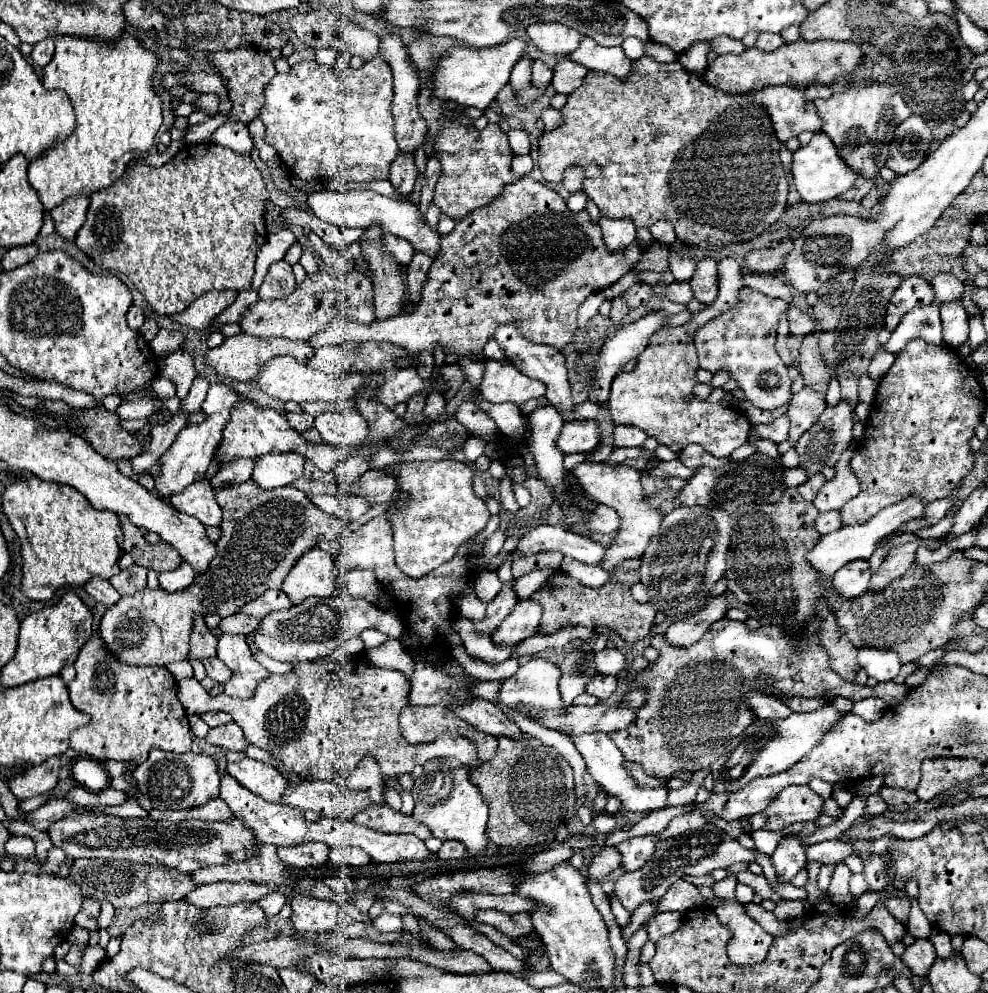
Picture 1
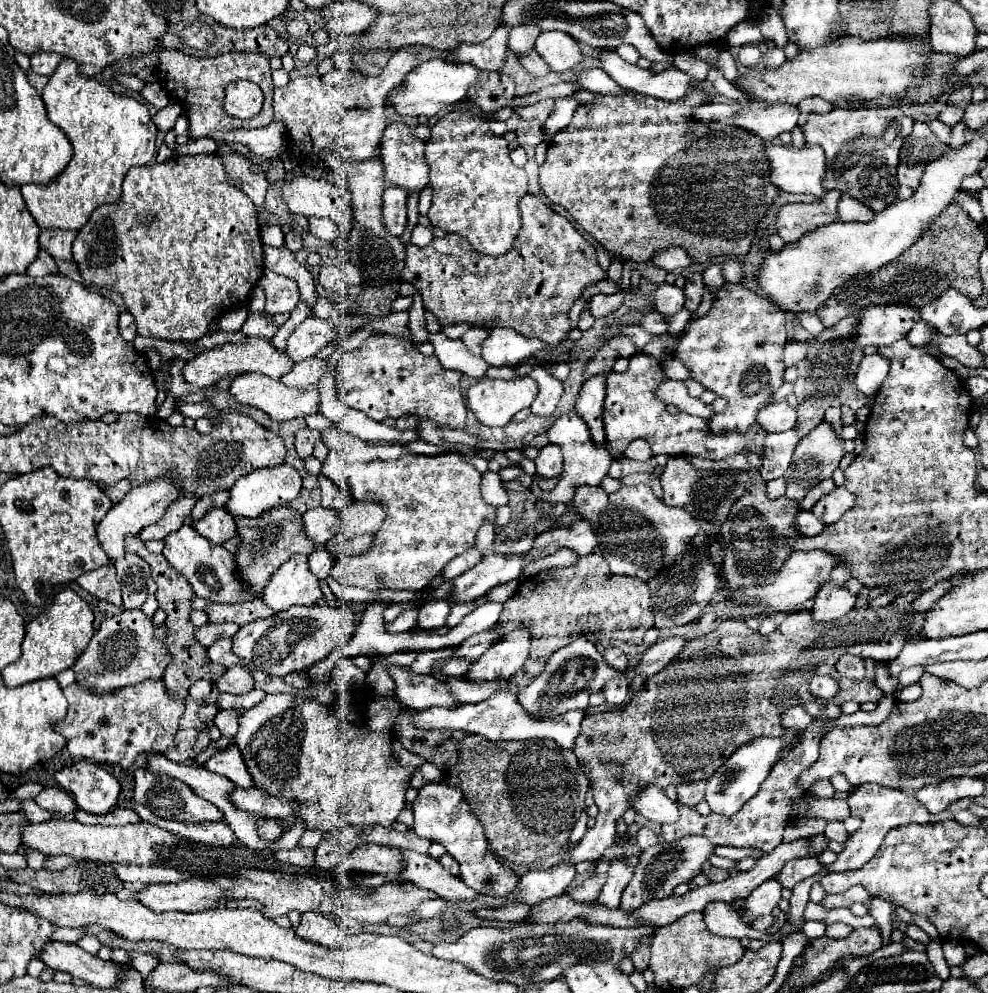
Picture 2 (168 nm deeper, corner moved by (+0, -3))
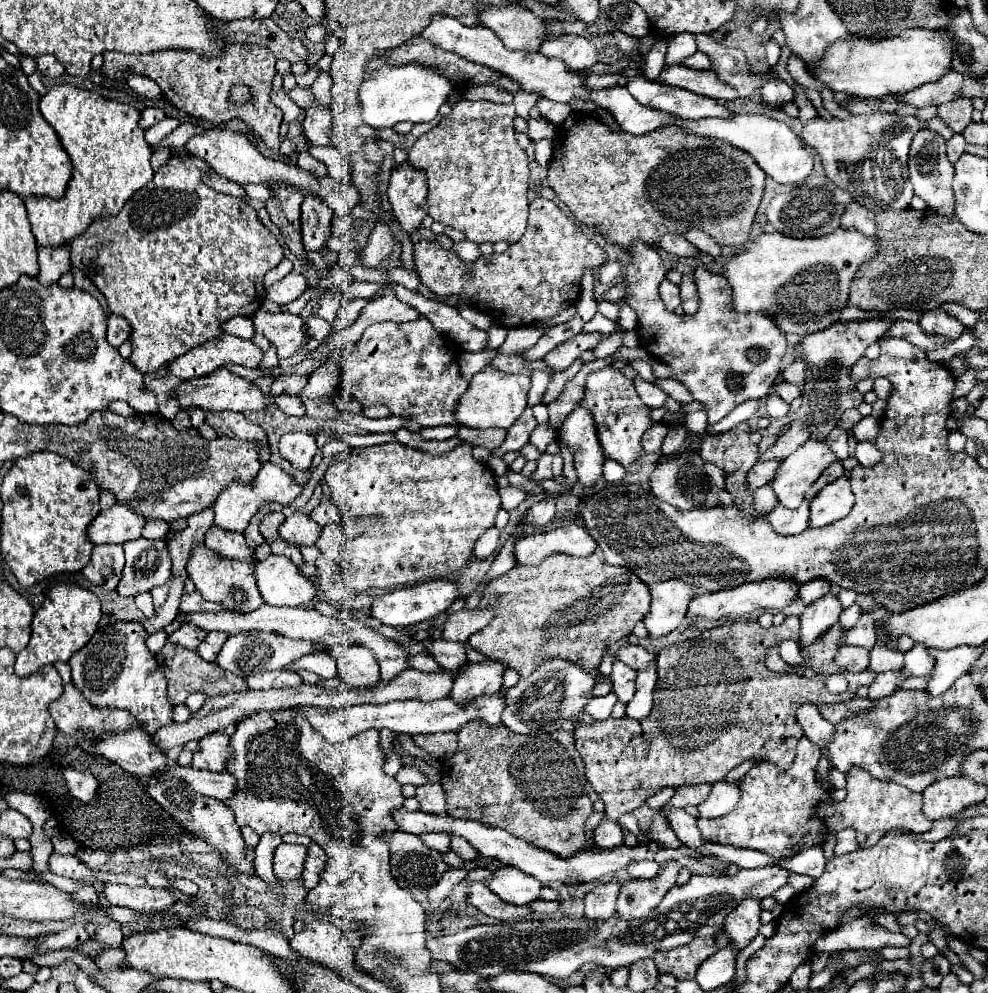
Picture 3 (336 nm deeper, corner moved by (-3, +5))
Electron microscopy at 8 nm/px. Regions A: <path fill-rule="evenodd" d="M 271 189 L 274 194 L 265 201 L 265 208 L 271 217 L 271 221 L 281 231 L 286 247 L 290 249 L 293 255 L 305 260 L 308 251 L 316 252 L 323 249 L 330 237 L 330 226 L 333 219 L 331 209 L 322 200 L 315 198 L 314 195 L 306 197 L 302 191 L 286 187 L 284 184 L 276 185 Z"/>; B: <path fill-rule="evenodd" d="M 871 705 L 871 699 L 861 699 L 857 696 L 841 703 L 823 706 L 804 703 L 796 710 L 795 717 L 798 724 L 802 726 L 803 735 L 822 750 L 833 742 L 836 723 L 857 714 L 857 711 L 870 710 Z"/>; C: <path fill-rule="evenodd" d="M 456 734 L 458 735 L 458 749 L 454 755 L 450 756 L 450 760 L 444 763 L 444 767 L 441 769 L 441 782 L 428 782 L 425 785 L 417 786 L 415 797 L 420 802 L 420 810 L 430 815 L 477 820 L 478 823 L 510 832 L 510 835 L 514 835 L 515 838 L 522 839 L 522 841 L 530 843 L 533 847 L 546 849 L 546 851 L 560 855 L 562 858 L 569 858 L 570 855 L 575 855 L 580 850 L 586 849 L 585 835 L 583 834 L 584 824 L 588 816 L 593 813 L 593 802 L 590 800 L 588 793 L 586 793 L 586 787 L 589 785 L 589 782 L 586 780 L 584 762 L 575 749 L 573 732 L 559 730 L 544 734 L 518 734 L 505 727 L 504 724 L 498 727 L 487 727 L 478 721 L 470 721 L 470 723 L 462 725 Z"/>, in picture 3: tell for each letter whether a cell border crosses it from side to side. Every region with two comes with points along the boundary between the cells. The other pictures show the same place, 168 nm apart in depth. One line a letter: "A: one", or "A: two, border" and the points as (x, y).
A: two, border (306, 197), (299, 206), (299, 224), (301, 245), (307, 251)
B: two, border (819, 706), (818, 709), (821, 716), (834, 726)
C: two, border (441, 782), (440, 784), (445, 792), (445, 809), (449, 815)

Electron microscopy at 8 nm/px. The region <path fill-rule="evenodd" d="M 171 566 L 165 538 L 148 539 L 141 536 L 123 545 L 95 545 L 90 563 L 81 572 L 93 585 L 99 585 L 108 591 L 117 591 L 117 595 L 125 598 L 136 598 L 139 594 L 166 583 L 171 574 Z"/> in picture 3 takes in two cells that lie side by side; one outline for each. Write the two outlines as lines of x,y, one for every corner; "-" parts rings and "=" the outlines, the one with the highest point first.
140,537
122,545
125,565
117,595
134,597
163,585
170,577
172,562
165,538
=
95,545
90,563
81,572
93,585
99,585
108,591
117,591
124,565
122,545

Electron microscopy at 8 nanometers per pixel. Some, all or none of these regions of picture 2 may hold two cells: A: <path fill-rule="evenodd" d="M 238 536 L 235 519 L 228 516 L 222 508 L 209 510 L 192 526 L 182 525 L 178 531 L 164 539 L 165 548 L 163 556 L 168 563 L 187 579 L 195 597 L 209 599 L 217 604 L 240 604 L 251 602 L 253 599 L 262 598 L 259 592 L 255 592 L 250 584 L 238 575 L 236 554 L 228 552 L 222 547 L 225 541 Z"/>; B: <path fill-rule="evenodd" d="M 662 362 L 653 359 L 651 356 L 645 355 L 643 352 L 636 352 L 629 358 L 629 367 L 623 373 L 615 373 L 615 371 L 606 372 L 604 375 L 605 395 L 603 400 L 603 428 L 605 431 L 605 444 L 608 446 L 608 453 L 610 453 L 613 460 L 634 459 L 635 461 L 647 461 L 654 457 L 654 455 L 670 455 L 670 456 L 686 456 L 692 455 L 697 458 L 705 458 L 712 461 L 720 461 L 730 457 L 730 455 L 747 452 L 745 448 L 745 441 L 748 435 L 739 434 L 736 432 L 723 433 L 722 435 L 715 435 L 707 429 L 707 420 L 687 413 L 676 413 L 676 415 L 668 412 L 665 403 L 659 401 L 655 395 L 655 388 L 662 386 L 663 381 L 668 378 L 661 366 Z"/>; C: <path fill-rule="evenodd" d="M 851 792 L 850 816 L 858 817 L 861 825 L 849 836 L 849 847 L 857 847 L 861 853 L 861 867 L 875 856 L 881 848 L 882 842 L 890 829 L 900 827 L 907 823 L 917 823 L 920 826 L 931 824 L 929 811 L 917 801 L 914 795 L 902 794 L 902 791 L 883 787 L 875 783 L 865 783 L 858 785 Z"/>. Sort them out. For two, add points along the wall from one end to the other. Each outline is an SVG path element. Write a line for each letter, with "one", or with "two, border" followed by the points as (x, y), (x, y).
A: two, border (192, 525), (201, 535), (220, 546)
B: two, border (654, 454), (649, 444), (643, 438), (636, 438), (624, 451), (624, 456)
C: one

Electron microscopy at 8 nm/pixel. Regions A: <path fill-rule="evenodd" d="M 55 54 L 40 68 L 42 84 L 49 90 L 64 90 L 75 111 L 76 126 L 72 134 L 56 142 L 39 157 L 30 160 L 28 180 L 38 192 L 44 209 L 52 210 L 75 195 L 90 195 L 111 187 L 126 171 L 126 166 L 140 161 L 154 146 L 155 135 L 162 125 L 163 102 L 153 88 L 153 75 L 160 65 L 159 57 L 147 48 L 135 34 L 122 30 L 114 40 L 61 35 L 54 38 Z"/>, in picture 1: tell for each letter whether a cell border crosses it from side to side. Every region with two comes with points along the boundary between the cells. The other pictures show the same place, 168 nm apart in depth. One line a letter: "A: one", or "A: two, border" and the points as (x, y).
A: one

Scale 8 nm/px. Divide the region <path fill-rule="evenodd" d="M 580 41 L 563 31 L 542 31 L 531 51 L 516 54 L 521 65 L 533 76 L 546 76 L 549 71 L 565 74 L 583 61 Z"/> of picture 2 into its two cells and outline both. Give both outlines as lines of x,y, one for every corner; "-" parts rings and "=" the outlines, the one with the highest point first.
542,31
534,43
534,51
547,63
549,70
565,74
583,61
580,41
563,31
=
534,48
522,54
516,54
516,56
521,62
521,65
533,76
546,76
550,71
547,63
544,63
544,60
539,56
537,51
534,51

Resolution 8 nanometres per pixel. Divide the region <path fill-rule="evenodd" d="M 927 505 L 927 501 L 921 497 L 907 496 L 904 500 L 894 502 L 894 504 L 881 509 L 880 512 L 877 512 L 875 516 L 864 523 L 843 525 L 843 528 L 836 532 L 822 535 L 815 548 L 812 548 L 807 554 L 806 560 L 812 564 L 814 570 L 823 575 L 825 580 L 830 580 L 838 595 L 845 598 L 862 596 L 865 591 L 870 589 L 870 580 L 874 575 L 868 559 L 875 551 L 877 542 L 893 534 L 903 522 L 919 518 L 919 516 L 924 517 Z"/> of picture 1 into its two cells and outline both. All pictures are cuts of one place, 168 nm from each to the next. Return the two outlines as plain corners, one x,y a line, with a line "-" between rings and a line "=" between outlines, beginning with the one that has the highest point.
915,495
907,496
900,502
894,502
877,512
870,520
861,524
844,526
836,532
822,535
815,545
815,548
809,551
806,560
812,564
814,570
823,575
825,580
831,580
831,577
843,568
847,562
856,559
869,559
875,551
876,544
884,537
893,534
896,529
900,528
903,522
913,518
924,517
927,509
927,501
=
868,559
850,560
831,577
830,583
838,595
855,598
870,589
873,575

